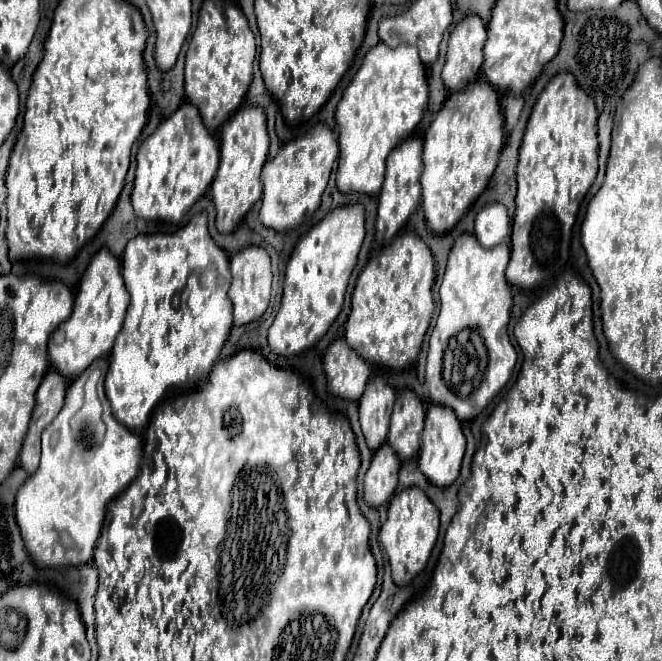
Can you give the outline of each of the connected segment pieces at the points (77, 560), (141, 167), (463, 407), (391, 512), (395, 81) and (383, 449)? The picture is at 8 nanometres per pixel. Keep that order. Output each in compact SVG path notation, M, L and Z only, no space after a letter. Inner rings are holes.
M90 368L84 370L68 388L64 408L58 418L42 432L42 458L38 470L18 488L16 494L16 520L24 546L30 560L38 568L66 570L72 566L82 566L92 560L96 548L96 538L102 528L106 514L106 504L118 496L126 486L138 476L142 462L142 444L126 426L122 426L114 416L104 388L98 386L98 396L104 406L102 420L106 424L106 434L100 444L86 448L82 440L68 426L68 406L82 404L84 382Z
M184 102L138 148L136 180L132 188L134 214L144 220L180 222L214 180L219 161L218 141L206 130L198 108Z
M462 234L456 240L456 244L450 252L450 258L448 258L446 274L444 274L444 280L440 286L440 312L438 312L436 326L434 326L434 330L430 334L430 342L428 342L430 348L428 348L428 364L426 364L426 384L428 384L430 400L434 404L452 408L460 422L470 422L488 406L488 402L498 394L498 390L510 380L512 368L516 364L516 352L514 352L514 346L510 344L510 338L506 332L506 326L510 320L510 306L512 306L510 288L504 278L508 260L510 260L510 248L506 244L498 244L494 248L482 248L478 244L476 236L470 236L470 234ZM464 328L476 328L478 334L482 336L482 340L486 344L486 362L484 362L486 366L484 364L482 366L478 366L478 364L476 366L470 366L470 364L458 366L456 364L456 366L448 368L444 364L444 350L448 346L448 340Z
M406 488L404 492L394 494L394 498L388 504L388 518L382 524L378 538L388 554L392 568L392 582L396 586L412 584L412 580L426 568L438 538L438 528L440 528L440 512L420 488Z
M378 42L362 60L360 70L344 90L336 106L336 128L340 144L340 160L336 186L340 192L360 192L378 196L384 182L386 156L406 138L410 138L428 108L430 92L426 68L414 50L414 44L390 48Z
M384 444L374 452L372 464L364 476L364 500L372 508L386 506L398 484L400 460L394 450Z

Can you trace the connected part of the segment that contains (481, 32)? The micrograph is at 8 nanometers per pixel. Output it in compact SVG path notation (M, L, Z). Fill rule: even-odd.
M466 16L450 34L446 64L442 80L448 92L458 92L464 86L478 80L478 72L484 60L482 48L486 42L486 26L476 16Z

